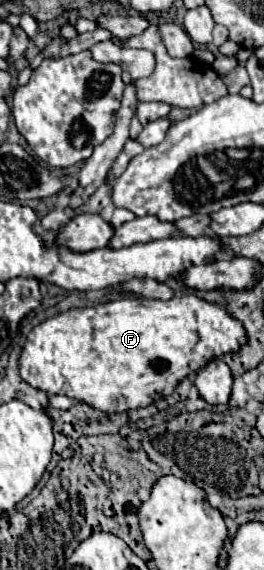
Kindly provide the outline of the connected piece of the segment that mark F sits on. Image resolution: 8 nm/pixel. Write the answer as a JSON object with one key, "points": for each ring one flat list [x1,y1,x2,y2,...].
{"points":[[174,295,174,299,168,299,168,301,160,301,160,299,146,299,146,297,130,297,130,299,116,299,116,301,108,301,108,303,100,303,100,305,94,305,94,307,82,307,82,309,68,309,56,317,50,317,46,321,42,321,40,325,36,325,30,335,26,337,26,343,22,347,22,353,20,353,20,361,18,361,18,367,20,367,20,377,32,385,34,389,40,389,48,395,52,393,58,393,58,395,66,395,66,397,72,397,76,401,82,401,82,403,88,403,90,407,98,409,98,411,106,411,106,413,122,413,122,411,128,411,128,409,138,409,138,407,146,407,166,395,170,395,174,391,174,387,190,373,202,369,210,359,222,355,222,353,232,353,232,351,238,351,238,347,246,341,246,333,244,333,244,327,226,313,226,309,222,305,216,305,216,303,208,303,204,299,198,299,196,295]]}

